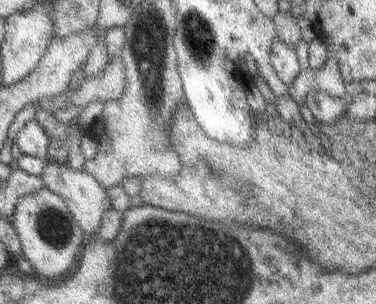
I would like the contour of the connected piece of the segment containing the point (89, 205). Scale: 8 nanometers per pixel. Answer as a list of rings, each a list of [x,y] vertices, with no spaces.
[[[46,161],[39,178],[43,181],[45,189],[54,192],[63,200],[76,225],[87,234],[98,230],[103,213],[112,208],[104,188],[82,170],[71,170],[64,165]]]

